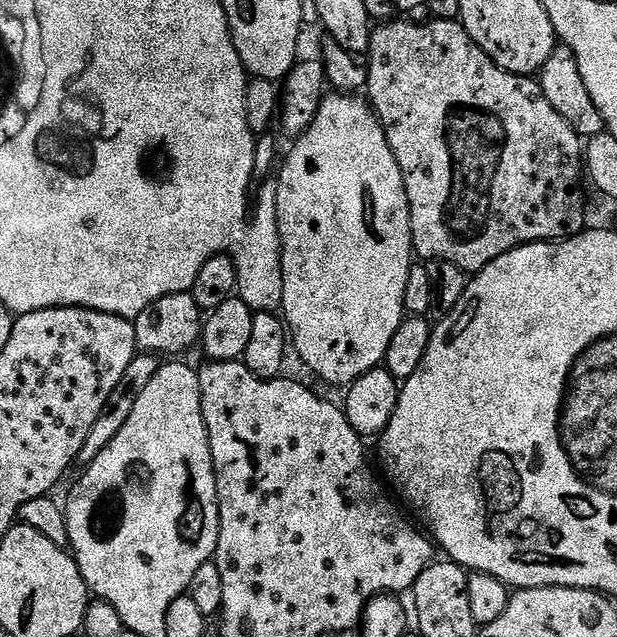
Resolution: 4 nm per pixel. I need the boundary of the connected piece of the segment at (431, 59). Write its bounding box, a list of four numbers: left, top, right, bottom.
[365,17,587,273]

